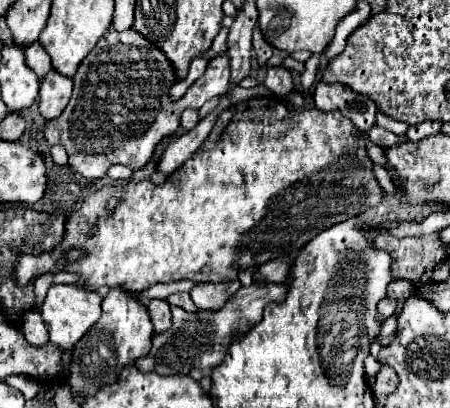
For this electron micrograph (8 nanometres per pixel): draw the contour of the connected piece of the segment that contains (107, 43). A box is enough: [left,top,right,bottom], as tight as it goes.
[44,28,270,180]

